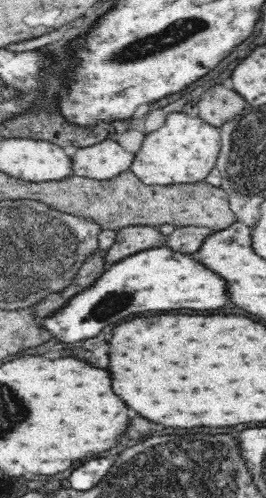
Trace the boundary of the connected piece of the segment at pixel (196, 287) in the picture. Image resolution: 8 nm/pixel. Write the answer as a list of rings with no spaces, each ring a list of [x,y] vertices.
[[[167,246],[137,252],[123,260],[110,264],[101,278],[87,290],[73,297],[69,304],[55,316],[46,318],[45,327],[51,334],[73,342],[93,338],[107,324],[121,322],[121,318],[135,318],[147,310],[217,310],[233,308],[229,284],[223,276],[207,268],[191,254],[175,252]]]

